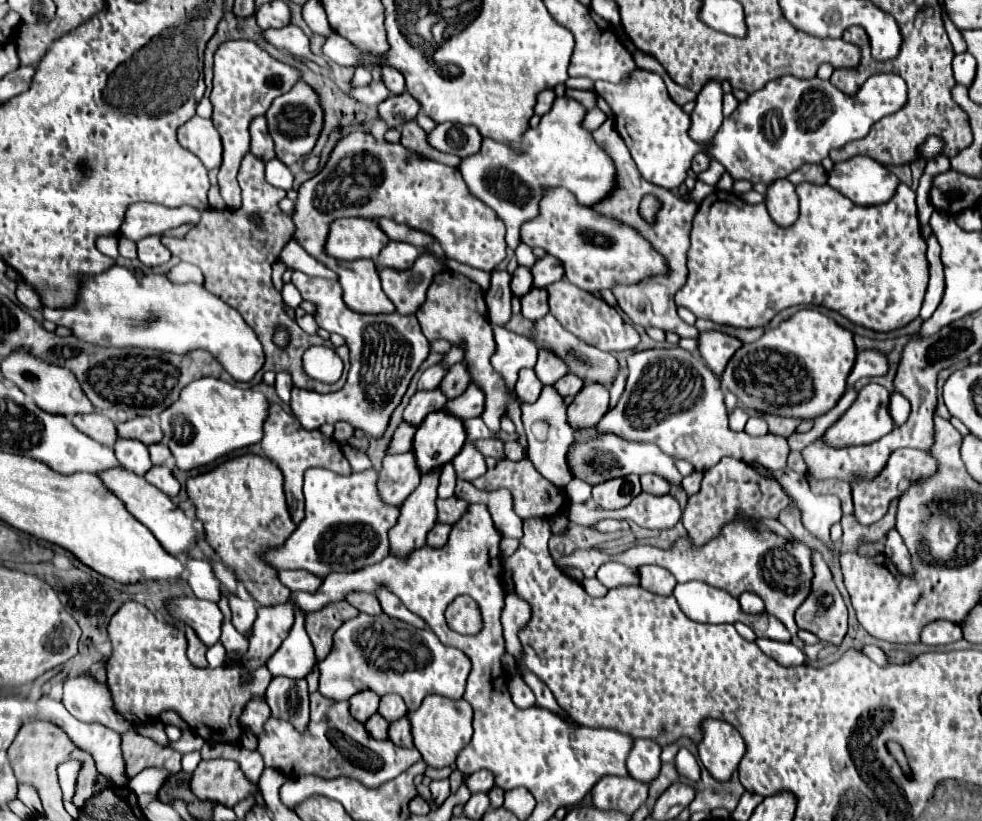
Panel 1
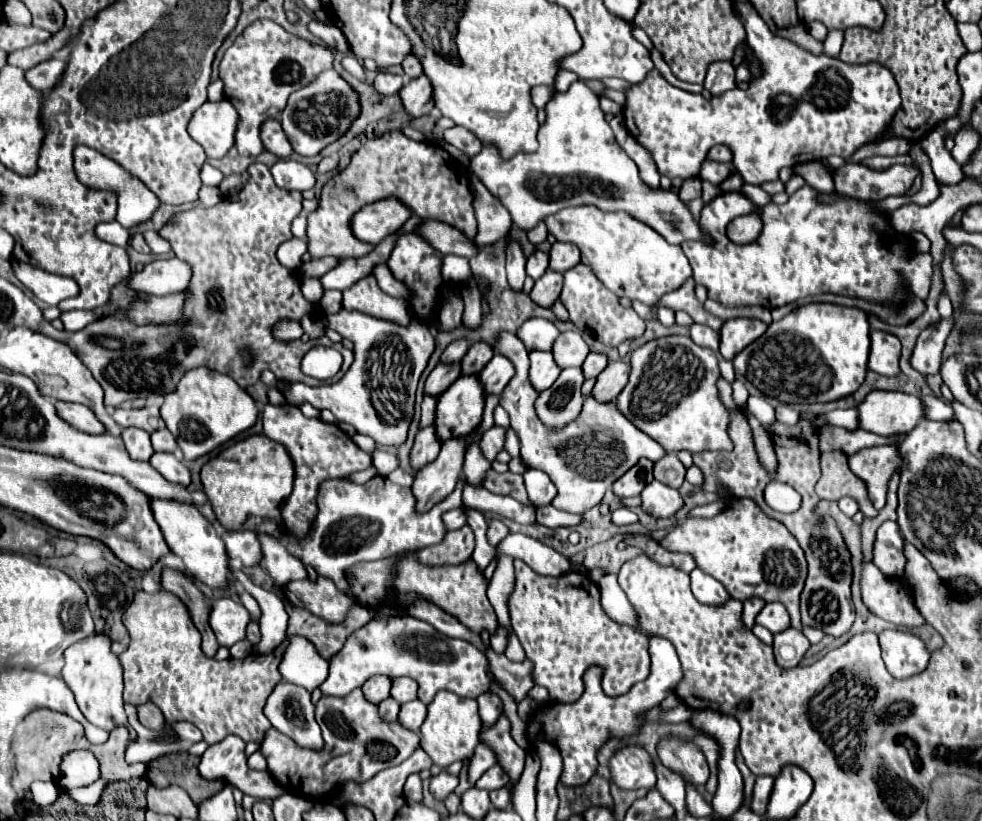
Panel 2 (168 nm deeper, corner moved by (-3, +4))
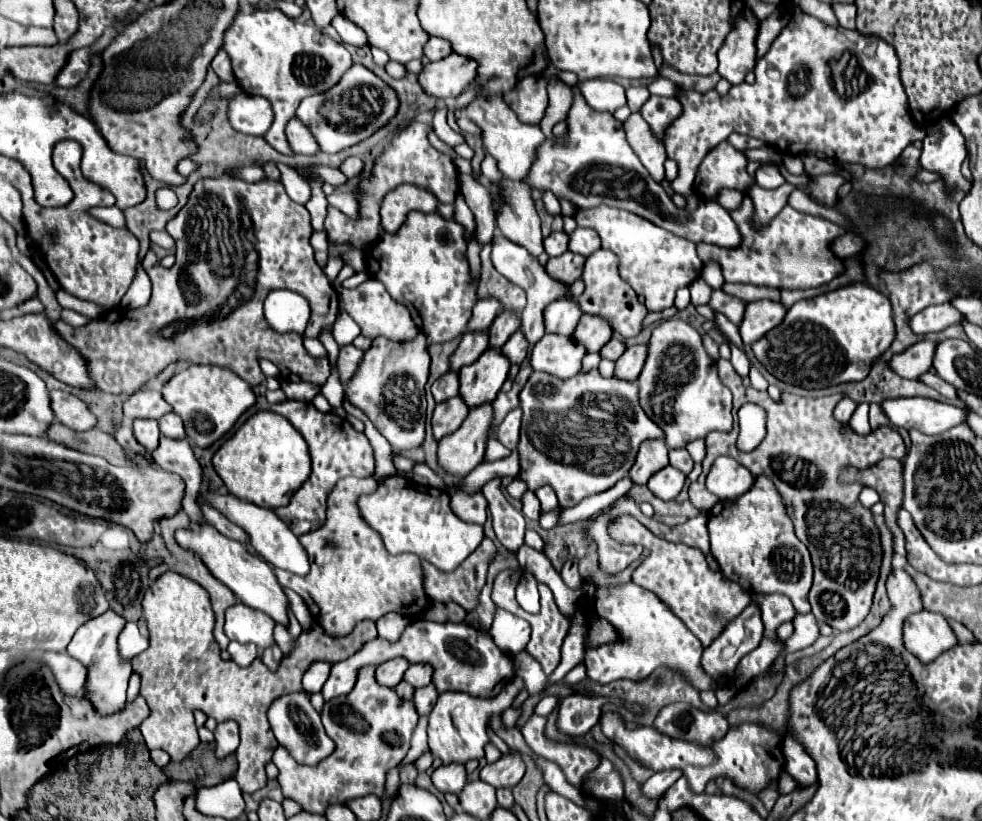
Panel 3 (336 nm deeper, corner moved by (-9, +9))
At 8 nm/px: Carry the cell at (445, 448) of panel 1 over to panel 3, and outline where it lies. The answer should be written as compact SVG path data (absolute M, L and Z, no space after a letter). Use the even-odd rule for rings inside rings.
M485 350L479 360L459 370L459 396L467 408L477 408L495 400L507 380L509 362L501 352Z

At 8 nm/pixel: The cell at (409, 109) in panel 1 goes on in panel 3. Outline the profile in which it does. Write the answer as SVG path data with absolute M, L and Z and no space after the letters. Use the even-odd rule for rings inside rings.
M449 54L439 62L425 64L417 80L427 96L447 100L457 98L463 92L463 88L467 88L473 82L473 76L475 76L473 60Z

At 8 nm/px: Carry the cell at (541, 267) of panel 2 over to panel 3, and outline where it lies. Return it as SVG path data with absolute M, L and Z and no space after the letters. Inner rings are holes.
M565 232L549 234L549 236L543 240L543 246L545 246L545 252L549 254L549 258L555 258L555 256L561 256L563 252L567 252L565 244L567 244L567 234L565 234Z

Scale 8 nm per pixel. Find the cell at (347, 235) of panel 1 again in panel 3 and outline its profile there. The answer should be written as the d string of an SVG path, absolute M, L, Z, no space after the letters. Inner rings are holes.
M399 184L389 190L381 202L381 228L389 234L397 232L397 228L405 222L405 216L413 210L419 212L435 212L437 198L423 188L413 184Z

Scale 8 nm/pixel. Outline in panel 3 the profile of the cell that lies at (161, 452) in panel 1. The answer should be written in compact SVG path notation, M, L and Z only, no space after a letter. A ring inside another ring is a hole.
M165 414L161 420L159 420L159 430L163 436L167 438L185 438L185 430L183 430L183 422L177 414Z

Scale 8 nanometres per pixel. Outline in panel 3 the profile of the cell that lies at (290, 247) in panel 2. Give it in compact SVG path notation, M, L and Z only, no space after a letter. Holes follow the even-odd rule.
M315 180L309 186L313 190L313 196L305 204L305 208L311 214L311 228L313 228L313 232L321 232L323 230L323 220L325 220L325 210L327 210L327 200L325 200L325 194L321 190L321 180Z

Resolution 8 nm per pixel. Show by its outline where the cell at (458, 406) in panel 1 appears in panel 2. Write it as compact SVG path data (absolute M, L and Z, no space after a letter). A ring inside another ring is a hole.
M497 353L487 363L487 367L483 367L483 371L479 373L479 379L481 379L487 395L491 395L491 393L501 395L507 381L511 381L513 373L515 373L515 369L513 369L511 361L507 361L507 357L501 357L501 353Z

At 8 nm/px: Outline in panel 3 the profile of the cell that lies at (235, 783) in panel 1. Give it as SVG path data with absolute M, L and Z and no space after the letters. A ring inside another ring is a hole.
M233 720L217 724L215 728L215 758L223 760L231 756L239 746L239 726Z

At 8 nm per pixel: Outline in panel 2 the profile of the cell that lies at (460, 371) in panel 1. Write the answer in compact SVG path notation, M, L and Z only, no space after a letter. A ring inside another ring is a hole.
M477 341L471 345L471 349L467 351L467 355L461 359L463 365L463 375L471 375L471 373L479 373L495 355L495 351L491 349L489 343L485 341Z

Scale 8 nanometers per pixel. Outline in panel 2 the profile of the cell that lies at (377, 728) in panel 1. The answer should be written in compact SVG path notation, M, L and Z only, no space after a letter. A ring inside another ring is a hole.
M387 697L385 701L379 703L379 713L381 713L381 717L383 717L385 721L395 721L397 715L399 715L399 707L401 707L401 705L399 705L393 697Z

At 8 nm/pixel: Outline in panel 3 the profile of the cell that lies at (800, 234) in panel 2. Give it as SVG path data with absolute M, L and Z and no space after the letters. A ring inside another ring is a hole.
M749 196L743 198L739 208L729 210L729 214L733 222L737 224L737 230L743 236L741 246L717 248L717 246L707 246L707 244L697 244L697 252L703 264L717 262L721 266L725 282L769 286L777 290L807 290L807 288L829 284L833 278L845 272L845 260L839 258L831 250L833 240L845 234L845 230L839 228L837 224L821 216L799 212L787 204L775 216L775 222L771 222L767 228L757 232L751 226L753 202Z

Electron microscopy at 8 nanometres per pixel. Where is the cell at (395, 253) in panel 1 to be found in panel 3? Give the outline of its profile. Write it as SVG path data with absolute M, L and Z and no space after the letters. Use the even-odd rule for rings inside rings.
M411 212L395 234L383 232L379 242L367 250L369 274L381 280L387 292L409 308L413 322L429 338L429 342L447 342L465 334L465 324L475 304L475 288L469 286L471 276L469 276L465 250L467 250L467 244L463 240L463 228L459 224L455 224L453 220L443 220L437 212L431 212L431 214Z

